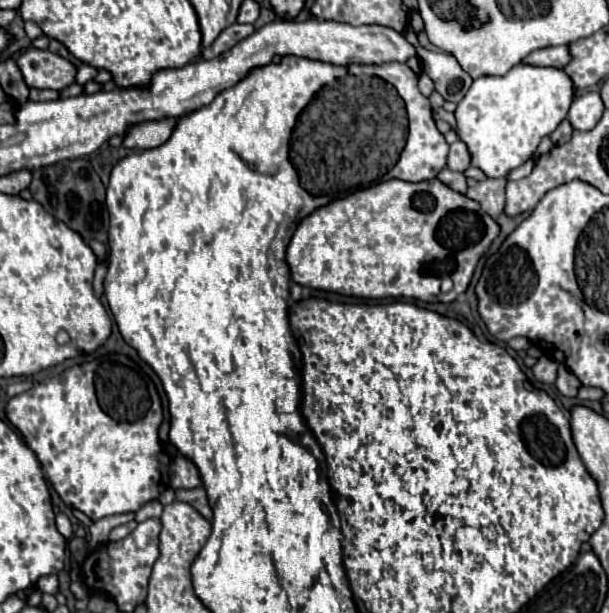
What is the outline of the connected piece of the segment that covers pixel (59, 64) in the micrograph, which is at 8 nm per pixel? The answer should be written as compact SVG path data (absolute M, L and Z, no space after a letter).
M26 49L20 57L18 57L18 69L24 75L24 83L30 89L64 89L70 83L74 83L76 77L76 67L60 57L40 49Z

